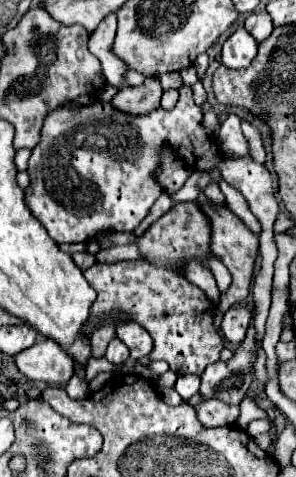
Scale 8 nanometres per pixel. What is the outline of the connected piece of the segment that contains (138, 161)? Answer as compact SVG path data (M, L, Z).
M184 84L180 88L180 98L172 110L156 108L146 116L120 112L110 102L92 102L78 108L58 106L52 110L44 118L42 138L36 150L32 150L28 164L28 208L44 228L48 228L48 234L58 244L88 242L102 232L132 232L148 216L152 204L162 194L154 172L164 148L174 150L194 170L218 170L232 188L242 192L252 214L260 220L262 270L254 280L252 294L256 310L254 326L258 338L262 338L270 310L270 288L276 260L272 224L278 214L278 202L272 190L272 176L264 164L258 164L248 156L224 158L218 144L210 140L202 126L202 108L194 104L190 86Z

